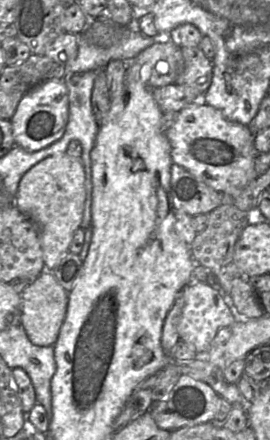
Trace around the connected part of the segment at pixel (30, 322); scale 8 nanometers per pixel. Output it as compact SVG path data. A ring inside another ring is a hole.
M41 272L24 288L20 296L21 324L30 342L36 346L54 346L66 316L69 292L58 283L53 274Z

